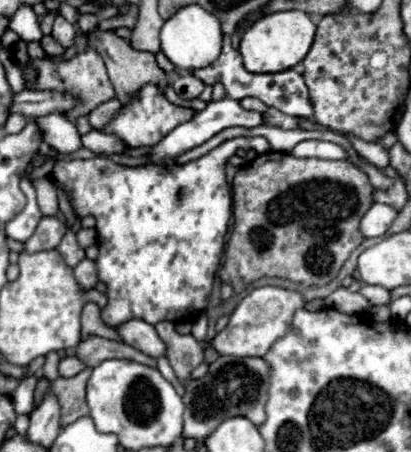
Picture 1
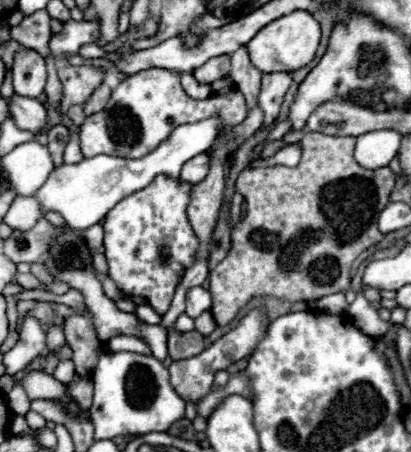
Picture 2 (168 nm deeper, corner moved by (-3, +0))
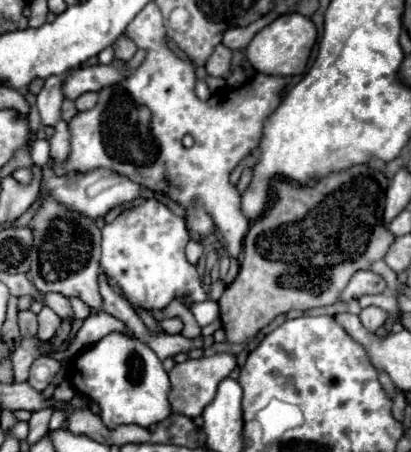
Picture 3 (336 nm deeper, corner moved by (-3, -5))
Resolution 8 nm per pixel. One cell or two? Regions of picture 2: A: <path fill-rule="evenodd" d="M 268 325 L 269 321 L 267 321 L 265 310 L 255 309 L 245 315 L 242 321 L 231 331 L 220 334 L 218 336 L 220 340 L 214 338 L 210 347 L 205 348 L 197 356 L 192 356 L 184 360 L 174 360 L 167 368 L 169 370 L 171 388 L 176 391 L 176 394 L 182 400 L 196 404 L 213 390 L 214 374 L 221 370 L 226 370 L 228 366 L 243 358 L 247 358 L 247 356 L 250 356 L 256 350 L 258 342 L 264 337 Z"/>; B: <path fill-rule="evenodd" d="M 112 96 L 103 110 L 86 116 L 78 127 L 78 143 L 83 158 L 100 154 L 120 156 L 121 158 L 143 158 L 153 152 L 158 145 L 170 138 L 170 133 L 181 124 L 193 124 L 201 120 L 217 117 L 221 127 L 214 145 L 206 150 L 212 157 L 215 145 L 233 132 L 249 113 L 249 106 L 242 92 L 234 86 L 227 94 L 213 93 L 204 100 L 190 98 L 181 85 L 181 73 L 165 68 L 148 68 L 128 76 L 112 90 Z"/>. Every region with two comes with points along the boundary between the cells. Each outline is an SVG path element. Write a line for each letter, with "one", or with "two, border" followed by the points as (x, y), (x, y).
A: one
B: one

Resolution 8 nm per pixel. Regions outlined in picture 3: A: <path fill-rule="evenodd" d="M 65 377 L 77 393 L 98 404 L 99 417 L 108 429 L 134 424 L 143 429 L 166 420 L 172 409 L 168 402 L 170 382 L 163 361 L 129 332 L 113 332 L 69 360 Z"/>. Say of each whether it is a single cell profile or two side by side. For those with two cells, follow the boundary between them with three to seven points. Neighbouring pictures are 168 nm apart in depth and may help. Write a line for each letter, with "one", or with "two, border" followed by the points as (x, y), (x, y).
A: one

